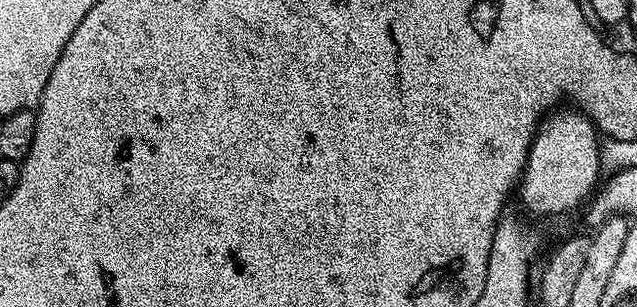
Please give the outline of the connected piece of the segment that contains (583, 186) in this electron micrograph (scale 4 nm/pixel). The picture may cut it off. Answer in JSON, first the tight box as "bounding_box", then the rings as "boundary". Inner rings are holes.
{"bounding_box":[517,111,601,216],"boundary":[[[552,111],[540,123],[517,188],[517,196],[535,216],[559,216],[577,207],[584,199],[583,204],[596,191],[601,180],[600,133],[582,111],[559,111]]]}

